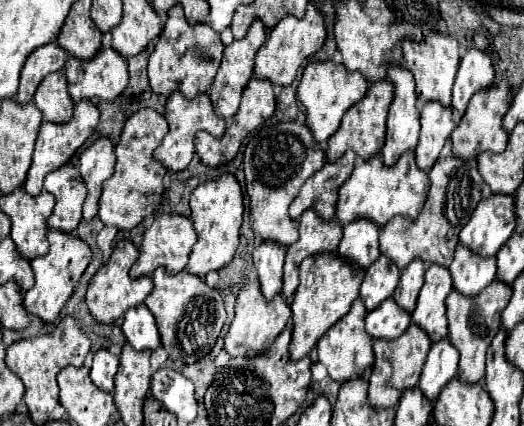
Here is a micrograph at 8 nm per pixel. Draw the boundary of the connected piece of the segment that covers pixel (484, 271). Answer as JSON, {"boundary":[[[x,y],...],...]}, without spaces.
{"boundary":[[[457,244],[449,270],[453,276],[453,288],[463,296],[475,296],[495,280],[495,258],[475,256],[469,248]]]}

